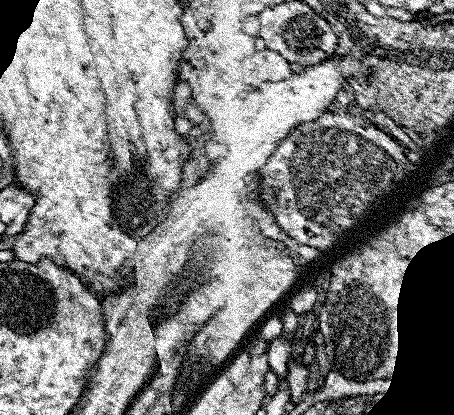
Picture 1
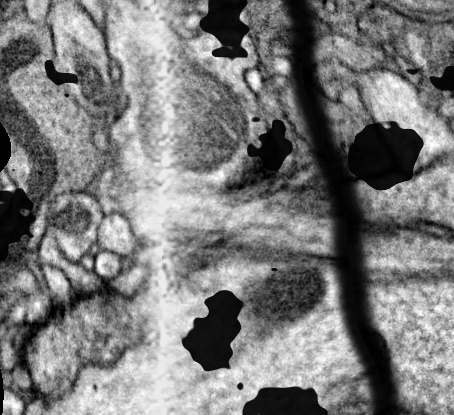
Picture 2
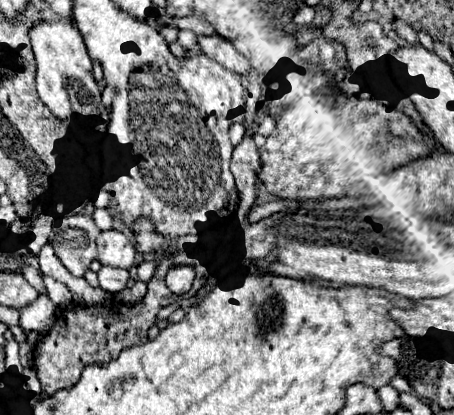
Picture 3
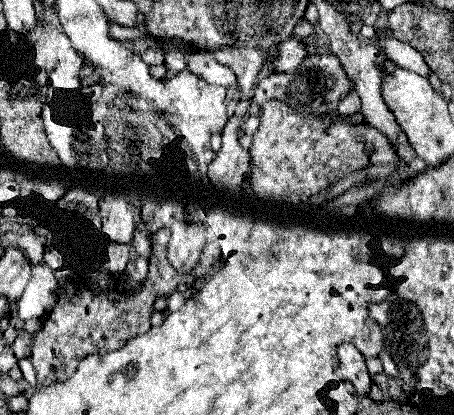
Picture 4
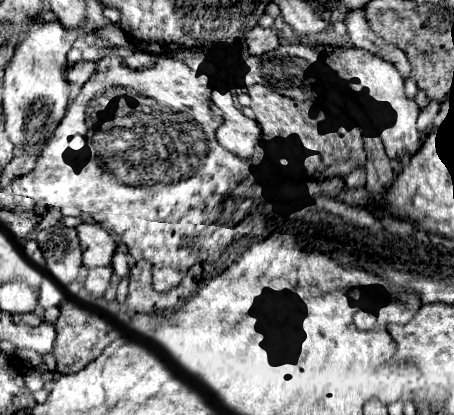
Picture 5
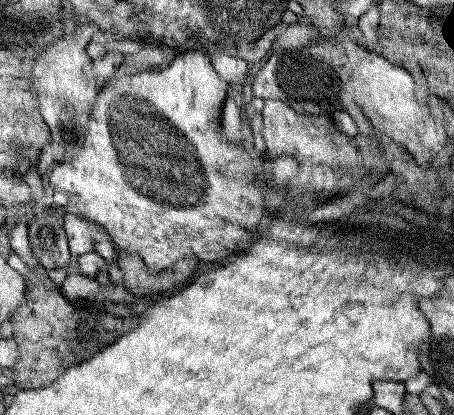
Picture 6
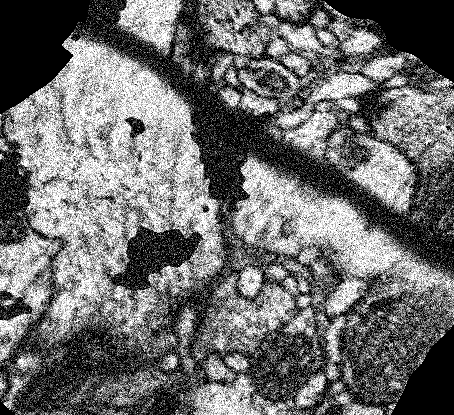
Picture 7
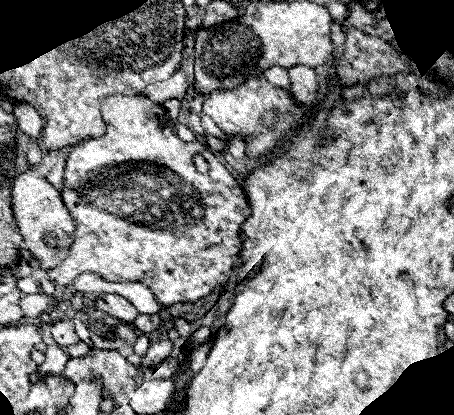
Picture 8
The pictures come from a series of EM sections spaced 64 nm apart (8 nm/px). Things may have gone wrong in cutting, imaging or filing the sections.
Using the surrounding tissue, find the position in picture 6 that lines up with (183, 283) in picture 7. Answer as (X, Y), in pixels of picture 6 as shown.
(321, 228)

